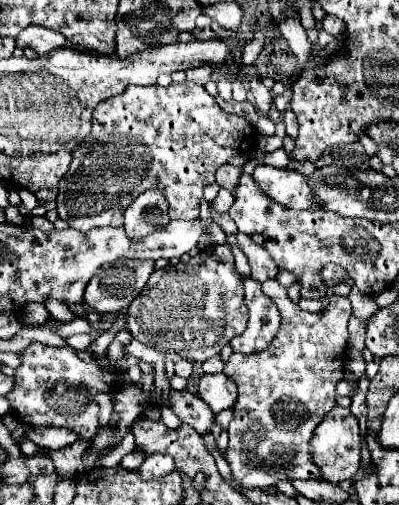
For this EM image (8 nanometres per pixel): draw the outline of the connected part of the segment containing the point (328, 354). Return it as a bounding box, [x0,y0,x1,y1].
[223,282,351,488]

